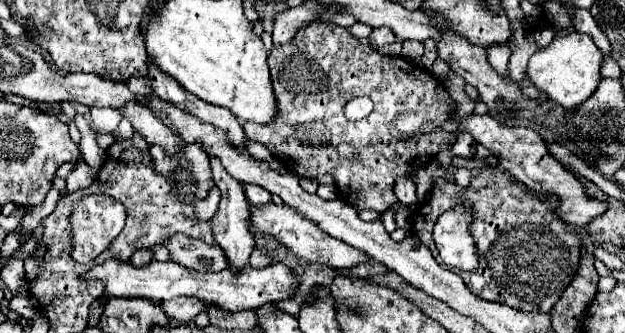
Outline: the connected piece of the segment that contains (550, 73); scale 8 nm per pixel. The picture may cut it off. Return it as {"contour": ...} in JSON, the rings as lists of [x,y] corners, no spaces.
{"contour":[[[573,31],[569,35],[555,37],[545,49],[537,51],[527,63],[527,77],[533,85],[545,91],[549,99],[561,103],[561,107],[573,109],[579,103],[587,101],[589,95],[593,95],[593,91],[597,91],[601,81],[601,63],[603,51],[593,43],[593,39],[589,35]]]}

